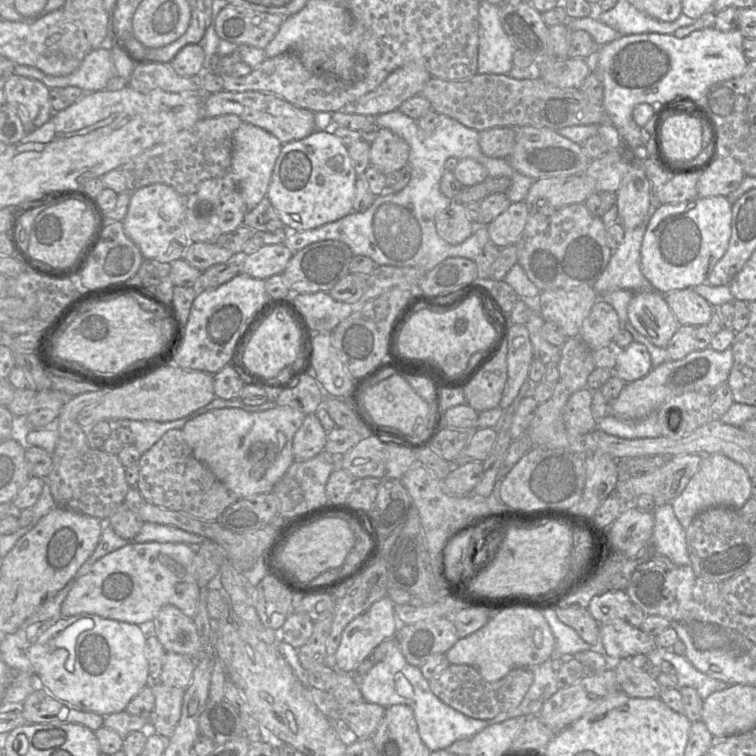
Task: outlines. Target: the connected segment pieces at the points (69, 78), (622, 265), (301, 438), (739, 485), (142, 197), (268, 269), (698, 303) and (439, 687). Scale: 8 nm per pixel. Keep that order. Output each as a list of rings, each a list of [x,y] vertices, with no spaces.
[[[107,45],[89,52],[80,66],[65,76],[52,76],[27,65],[16,64],[14,74],[33,78],[49,89],[76,86],[84,93],[104,90],[111,78],[116,76],[111,53]]]
[[[652,203],[643,223],[634,229],[625,230],[622,243],[612,252],[607,267],[593,286],[600,296],[621,289],[634,293],[654,290],[642,274],[640,260],[643,237],[650,218],[657,208]]]
[[[316,414],[306,415],[302,425],[293,437],[295,461],[306,461],[325,448],[327,432],[322,427]]]
[[[714,453],[702,455],[698,470],[671,504],[676,518],[686,529],[701,511],[718,506],[740,508],[750,497],[751,478],[744,467],[723,454]]]
[[[156,183],[135,190],[130,195],[126,216],[122,220],[126,235],[137,245],[144,259],[171,264],[183,258],[190,242],[185,209],[174,188]]]
[[[263,244],[258,251],[237,257],[239,272],[266,280],[273,275],[282,274],[292,256],[293,252],[284,244]]]
[[[693,288],[673,290],[663,295],[680,325],[707,326],[711,320],[714,307]]]
[[[450,664],[439,676],[429,680],[431,691],[443,703],[468,717],[489,720],[516,708],[534,680],[533,668],[515,668],[496,682],[486,681],[479,671],[466,664]]]

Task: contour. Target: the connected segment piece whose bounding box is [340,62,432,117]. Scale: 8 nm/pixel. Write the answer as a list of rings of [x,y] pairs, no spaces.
[[[410,62],[393,71],[375,90],[361,98],[346,104],[340,111],[348,114],[360,114],[370,117],[397,110],[407,99],[420,94],[431,75],[422,64]]]

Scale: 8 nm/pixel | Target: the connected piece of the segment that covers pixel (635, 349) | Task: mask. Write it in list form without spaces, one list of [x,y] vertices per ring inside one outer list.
[[[633,341],[621,352],[614,374],[628,383],[644,377],[651,369],[651,356],[646,346]]]

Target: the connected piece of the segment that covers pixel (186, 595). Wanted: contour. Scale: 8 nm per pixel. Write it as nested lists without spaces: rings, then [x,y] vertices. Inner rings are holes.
[[[152,541],[127,544],[98,559],[91,569],[74,583],[61,605],[61,616],[95,614],[102,618],[139,625],[147,630],[148,635],[151,633],[152,621],[164,605],[174,605],[186,616],[193,618],[200,593],[194,570],[195,556],[196,547],[185,543]]]

